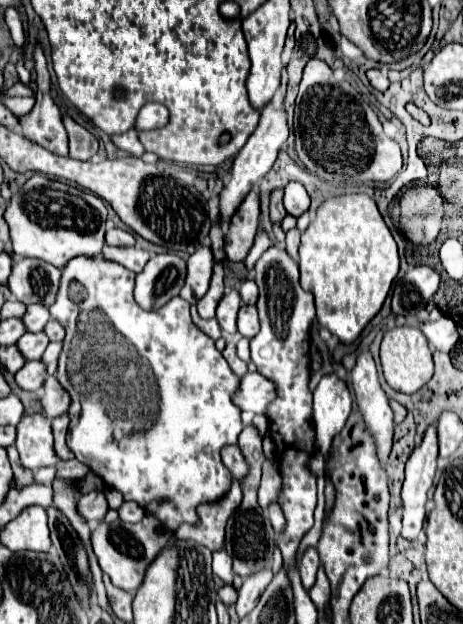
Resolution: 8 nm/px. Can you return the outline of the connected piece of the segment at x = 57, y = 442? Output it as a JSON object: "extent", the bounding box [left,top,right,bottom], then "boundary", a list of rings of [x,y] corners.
{"extent":[52,415,74,459],"boundary":[[[62,415],[62,417],[56,417],[52,421],[52,429],[54,429],[54,449],[58,453],[58,457],[62,459],[72,459],[74,453],[68,449],[68,443],[66,443],[66,435],[68,435],[68,415]]]}

